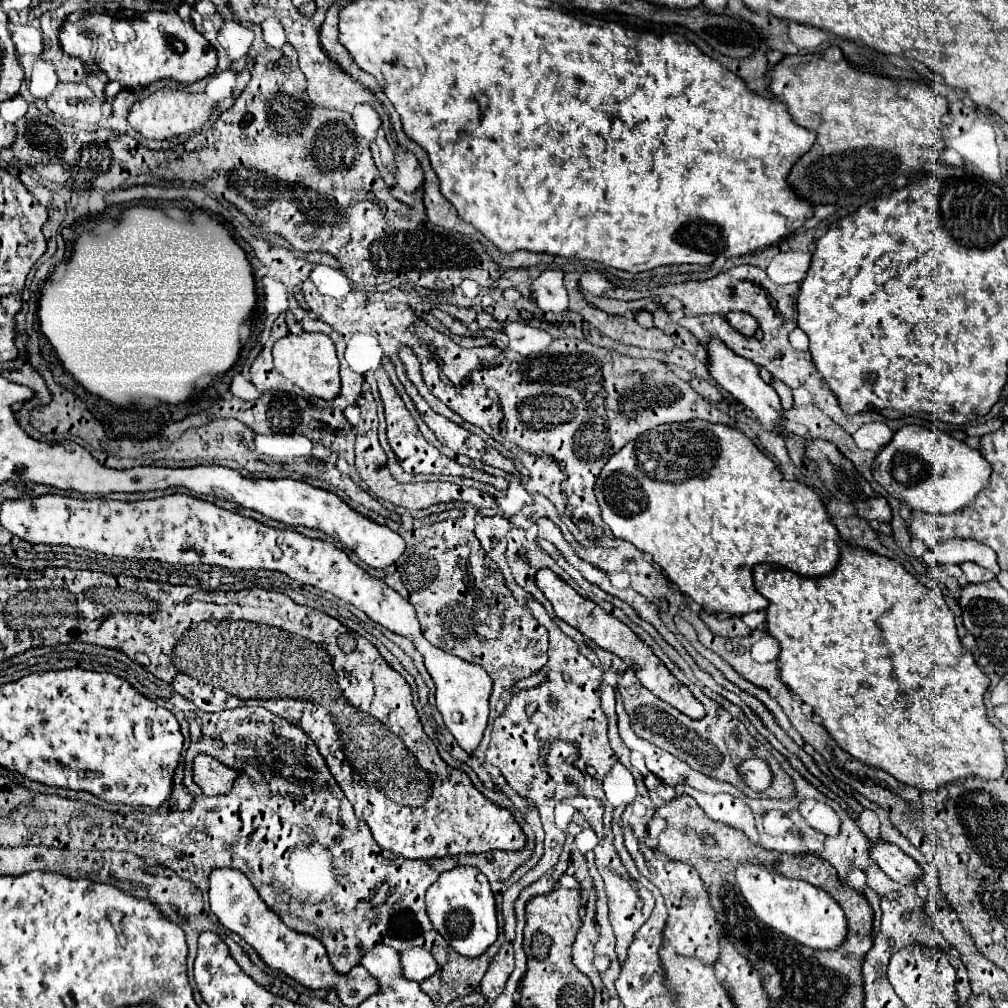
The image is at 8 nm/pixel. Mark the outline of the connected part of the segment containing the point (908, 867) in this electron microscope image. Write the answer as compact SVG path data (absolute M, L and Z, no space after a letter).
M879 837L877 841L869 841L869 851L871 851L871 857L877 861L877 865L893 881L907 885L913 879L921 879L921 871L917 863L911 857L907 857L897 845L887 843L885 839Z

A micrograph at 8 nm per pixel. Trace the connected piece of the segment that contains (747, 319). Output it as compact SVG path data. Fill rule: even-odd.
M739 311L737 313L727 313L725 319L727 319L727 323L731 323L731 327L735 327L735 331L739 331L745 337L751 337L757 329L757 321L747 313L739 313Z

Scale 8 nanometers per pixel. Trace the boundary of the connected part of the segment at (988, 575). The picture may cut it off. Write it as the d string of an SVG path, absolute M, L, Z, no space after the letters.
M963 563L959 565L963 569L963 573L967 575L969 583L987 583L991 579L995 579L995 573L987 571L985 567L979 567L977 563Z

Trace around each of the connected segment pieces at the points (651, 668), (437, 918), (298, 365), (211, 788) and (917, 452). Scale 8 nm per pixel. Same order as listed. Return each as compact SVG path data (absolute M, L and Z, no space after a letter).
M539 569L537 575L535 575L535 583L537 587L543 591L543 595L551 601L553 609L555 609L555 615L559 619L563 619L565 623L569 623L571 627L575 627L577 631L581 631L585 637L589 637L595 645L599 645L601 649L617 655L619 659L623 659L627 663L629 669L635 671L637 679L653 693L657 695L659 699L671 703L673 707L677 707L681 713L685 713L687 717L691 719L701 719L705 717L705 709L703 705L691 695L691 691L679 683L671 673L669 669L659 661L659 657L625 625L621 623L619 619L611 617L609 613L605 613L597 603L581 597L571 585L567 585L559 575L555 575L551 569Z
M455 867L427 889L427 915L433 927L461 955L477 957L497 939L495 899L487 877L477 867Z
M301 333L281 337L273 347L275 369L305 393L315 395L319 399L335 399L341 389L339 381L339 359L335 355L333 341L323 333Z
M197 755L193 763L193 779L197 785L201 785L205 795L219 795L227 793L235 781L237 773L225 765L221 765L217 759L209 755Z
M905 425L875 457L873 475L889 495L905 501L911 509L929 513L955 513L967 507L967 503L971 503L987 487L991 465L981 457L977 449L971 449L963 441L953 439L943 431Z

